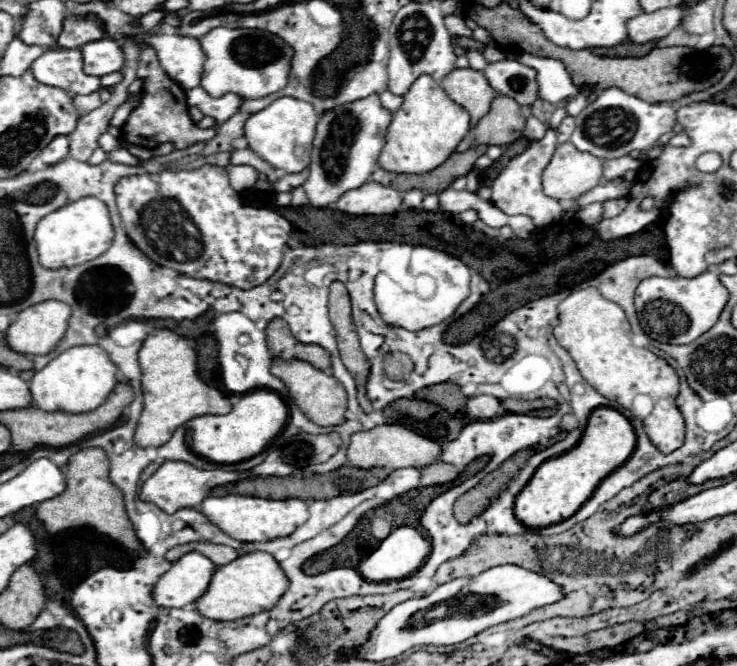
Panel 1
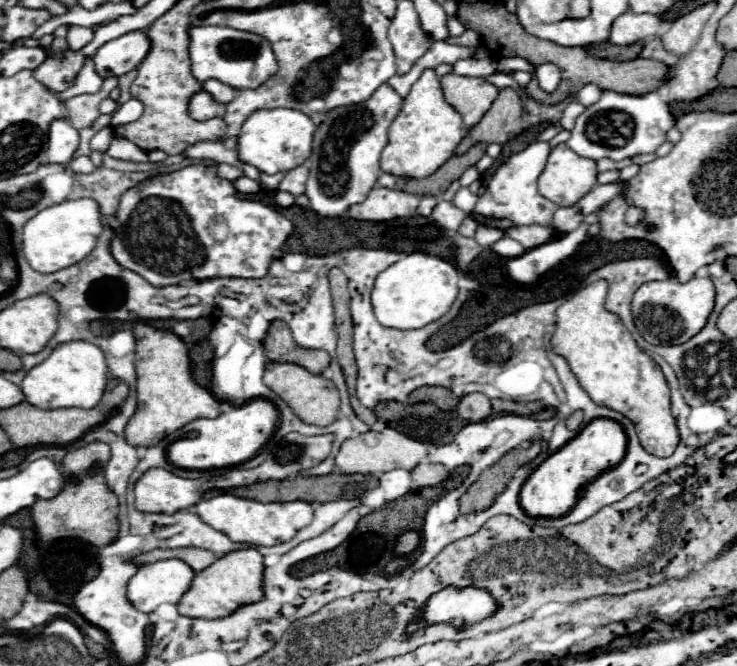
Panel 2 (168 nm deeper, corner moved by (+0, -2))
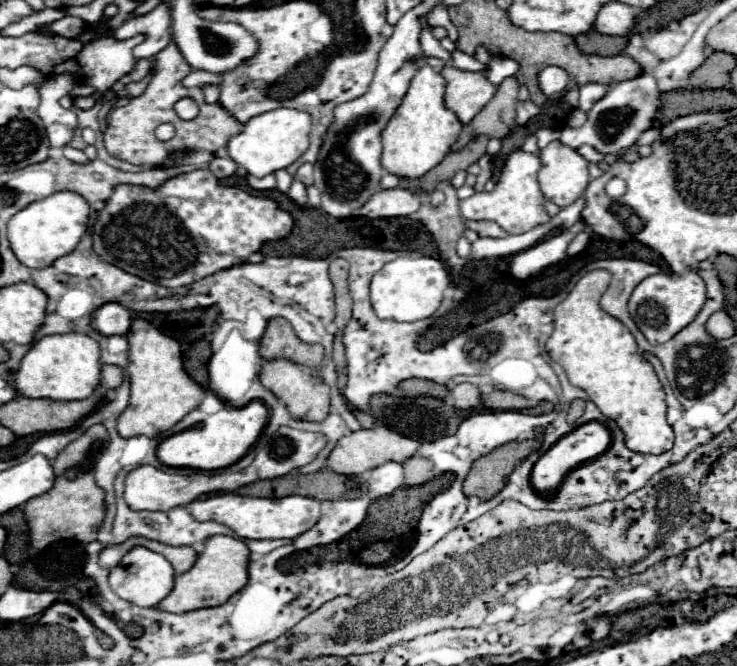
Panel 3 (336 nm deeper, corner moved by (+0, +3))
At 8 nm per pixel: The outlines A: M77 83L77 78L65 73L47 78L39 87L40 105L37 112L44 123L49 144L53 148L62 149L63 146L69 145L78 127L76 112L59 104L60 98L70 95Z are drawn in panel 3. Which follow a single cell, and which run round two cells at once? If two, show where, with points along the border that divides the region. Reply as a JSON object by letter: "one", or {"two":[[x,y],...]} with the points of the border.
{"A":"one"}

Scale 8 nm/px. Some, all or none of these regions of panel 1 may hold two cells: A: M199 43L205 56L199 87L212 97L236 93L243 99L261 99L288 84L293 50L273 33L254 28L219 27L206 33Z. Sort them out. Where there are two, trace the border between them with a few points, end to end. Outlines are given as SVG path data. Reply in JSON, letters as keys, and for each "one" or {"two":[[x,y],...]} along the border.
{"A":"one"}

